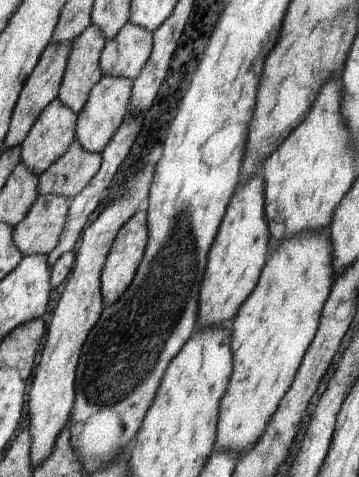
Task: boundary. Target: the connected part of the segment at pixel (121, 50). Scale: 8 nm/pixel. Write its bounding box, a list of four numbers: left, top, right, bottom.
[99,21,153,80]

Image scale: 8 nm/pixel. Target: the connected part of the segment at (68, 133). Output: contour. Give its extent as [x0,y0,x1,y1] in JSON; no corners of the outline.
[21,98,77,176]

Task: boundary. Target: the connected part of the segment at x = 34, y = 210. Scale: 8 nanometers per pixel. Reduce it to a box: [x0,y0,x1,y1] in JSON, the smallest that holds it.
[13,195,69,255]

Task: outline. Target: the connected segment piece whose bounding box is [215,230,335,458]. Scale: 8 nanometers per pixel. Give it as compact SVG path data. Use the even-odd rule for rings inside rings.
M327 230L320 231L307 231L306 233L300 233L296 237L291 239L284 239L277 246L276 249L271 249L267 256L266 264L262 269L259 281L257 282L256 288L252 291L252 294L241 304L239 311L237 312L236 319L232 324L231 331L231 342L230 352L232 352L233 367L232 374L229 376L226 390L224 391L223 397L220 399L219 417L217 424L217 435L215 444L219 446L222 451L232 451L238 454L238 458L242 454L246 454L264 434L267 429L268 421L272 418L272 415L276 412L276 409L280 406L280 401L284 398L284 395L288 392L288 389L294 382L298 367L315 337L319 320L321 317L321 310L323 309L324 303L328 298L329 292L331 291L333 282L335 281L333 268L331 267L331 246L329 245L329 236Z

